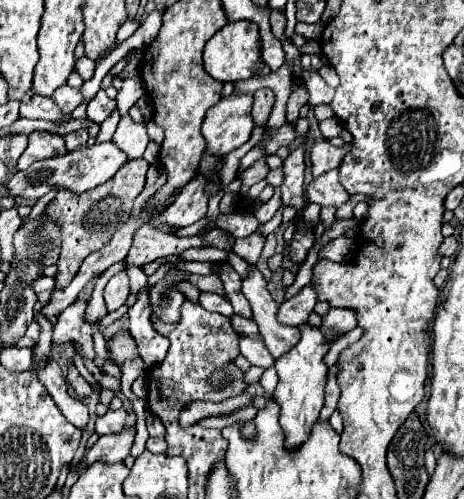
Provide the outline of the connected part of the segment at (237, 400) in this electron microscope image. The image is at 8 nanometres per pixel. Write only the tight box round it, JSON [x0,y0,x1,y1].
[178,395,250,427]

